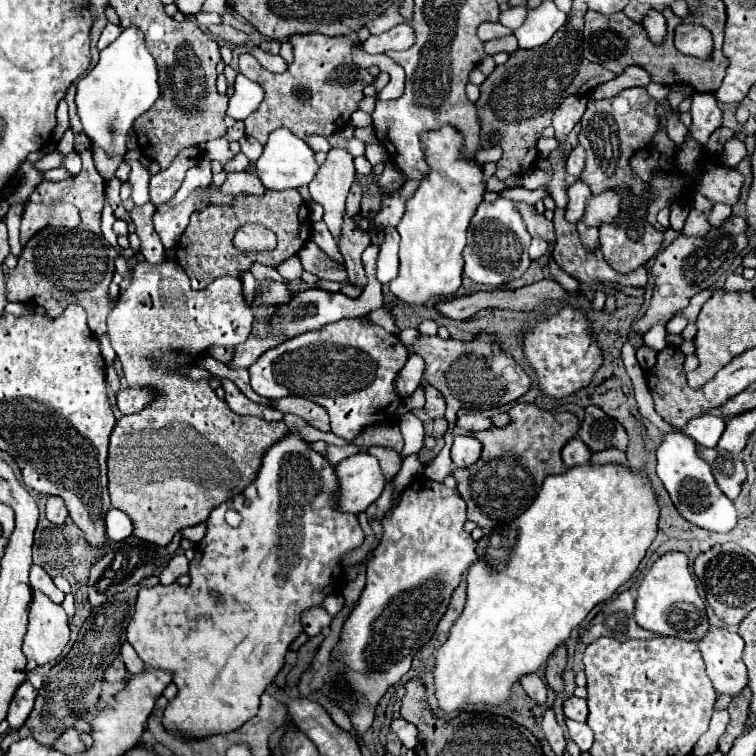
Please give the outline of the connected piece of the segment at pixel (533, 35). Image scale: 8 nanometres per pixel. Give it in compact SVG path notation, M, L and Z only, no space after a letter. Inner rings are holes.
M542 2L538 8L528 10L528 18L514 30L514 36L518 38L520 48L536 48L546 44L564 22L566 14L560 12L554 2Z

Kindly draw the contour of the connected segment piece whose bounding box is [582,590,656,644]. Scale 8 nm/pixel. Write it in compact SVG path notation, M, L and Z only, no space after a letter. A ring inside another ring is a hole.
M620 592L610 598L602 610L592 618L590 626L582 634L582 642L590 644L600 636L610 636L620 642L630 638L654 638L654 632L640 628L634 620L634 596L632 592Z

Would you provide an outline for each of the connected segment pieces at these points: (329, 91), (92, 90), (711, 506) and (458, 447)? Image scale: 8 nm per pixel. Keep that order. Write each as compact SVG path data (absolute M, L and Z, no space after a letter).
M318 32L294 34L290 44L294 48L294 62L284 74L264 70L250 54L240 56L240 72L264 88L260 108L244 120L246 134L254 136L260 144L266 144L268 134L280 126L302 140L308 136L332 136L350 122L352 112L358 110L360 100L364 98L362 90L374 82L374 76L366 68L354 64L352 52L360 44L350 36L328 38Z
M130 26L124 28L122 34L104 50L100 50L100 60L98 64L78 80L76 84L76 106L78 106L78 116L84 126L84 134L90 138L94 146L104 148L108 154L126 154L126 134L132 128L132 122L136 120L138 114L144 114L146 110L152 108L152 104L158 98L158 70L152 54L146 50L144 44L144 34L140 34L138 28Z
M682 432L664 434L664 440L658 446L656 454L658 454L658 468L656 468L658 478L662 480L682 518L696 524L698 528L712 532L730 532L736 526L736 508L716 486L708 462L704 462L696 454L696 444L692 438L688 438Z
M454 436L454 444L452 444L452 464L456 468L468 468L472 466L482 452L482 444L472 438L472 436Z

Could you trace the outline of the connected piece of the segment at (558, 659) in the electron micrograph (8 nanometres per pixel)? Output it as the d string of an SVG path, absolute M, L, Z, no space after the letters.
M560 644L556 652L552 652L552 658L548 658L546 664L546 682L552 690L562 690L562 670L566 668L566 646Z

